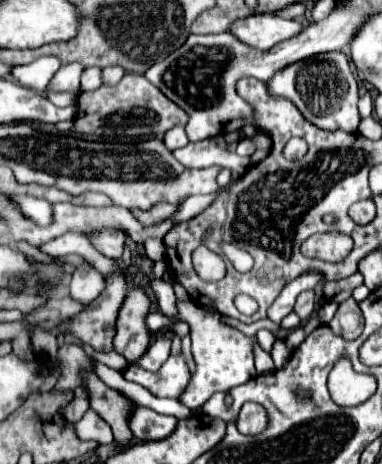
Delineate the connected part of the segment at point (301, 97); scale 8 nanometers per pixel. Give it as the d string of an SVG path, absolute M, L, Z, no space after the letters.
M319 53L317 57L309 57L309 61L297 61L297 65L289 65L267 83L269 91L279 97L291 99L301 115L309 119L313 125L321 129L345 129L357 131L359 125L359 111L357 111L357 81L349 69L349 61L345 53Z

